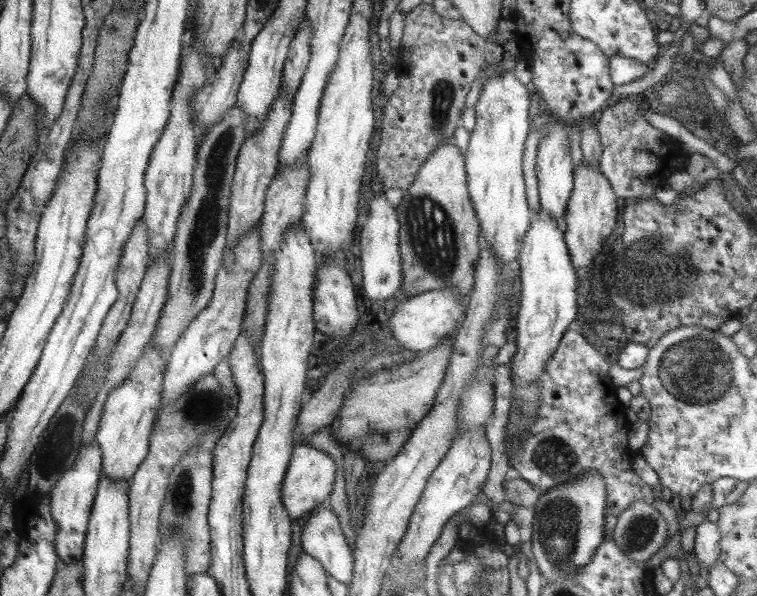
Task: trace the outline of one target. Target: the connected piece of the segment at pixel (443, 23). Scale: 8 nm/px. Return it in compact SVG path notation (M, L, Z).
M419 3L403 18L404 26L398 46L396 62L393 66L399 79L399 86L389 96L380 116L380 144L377 150L376 176L384 189L399 188L403 192L409 188L418 173L421 162L425 161L440 145L453 141L453 132L460 123L464 112L466 94L472 80L479 72L481 62L498 62L502 57L502 47L478 37L461 19L445 19L432 4Z

